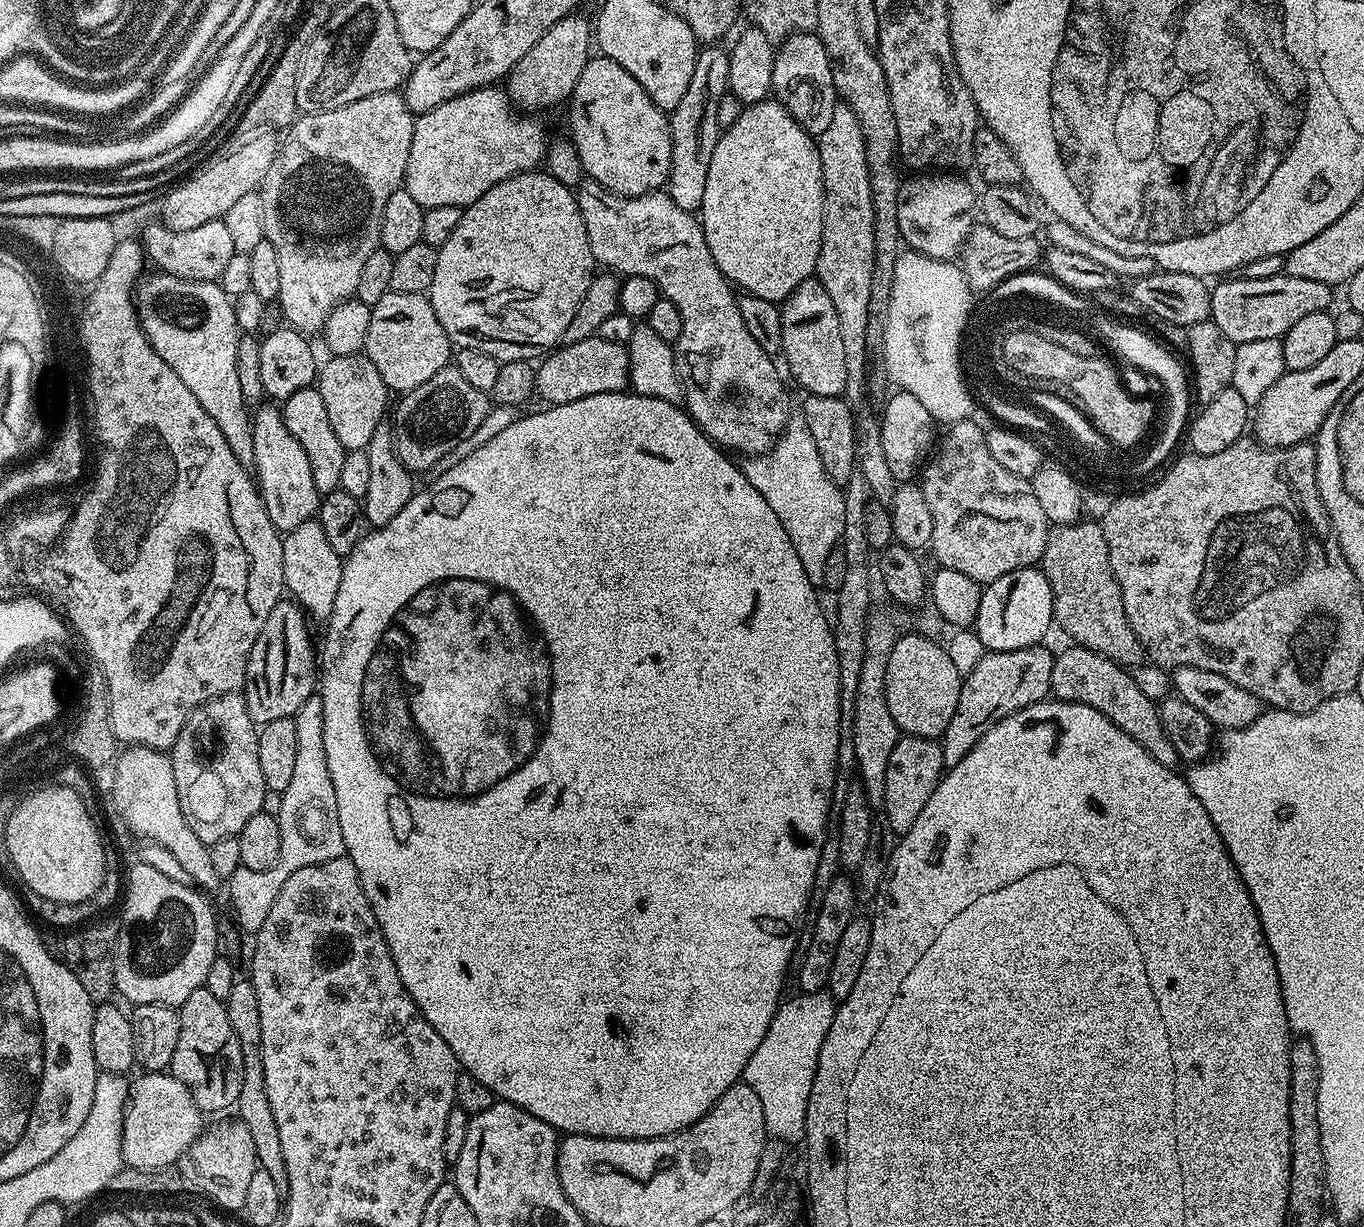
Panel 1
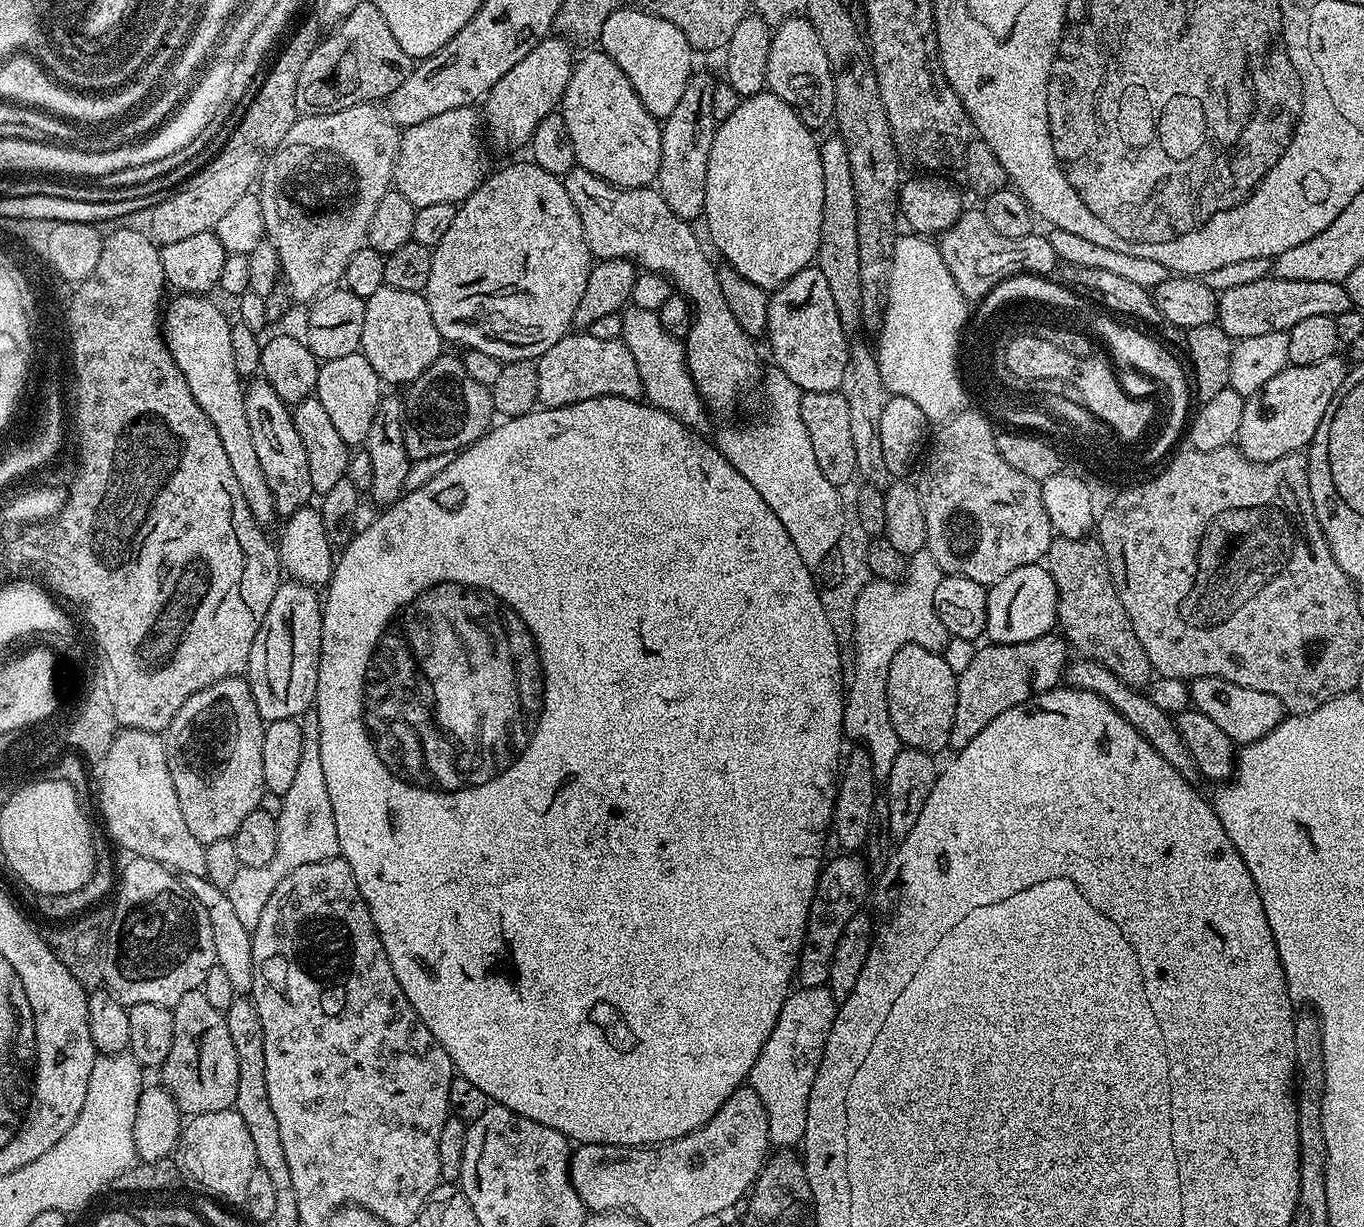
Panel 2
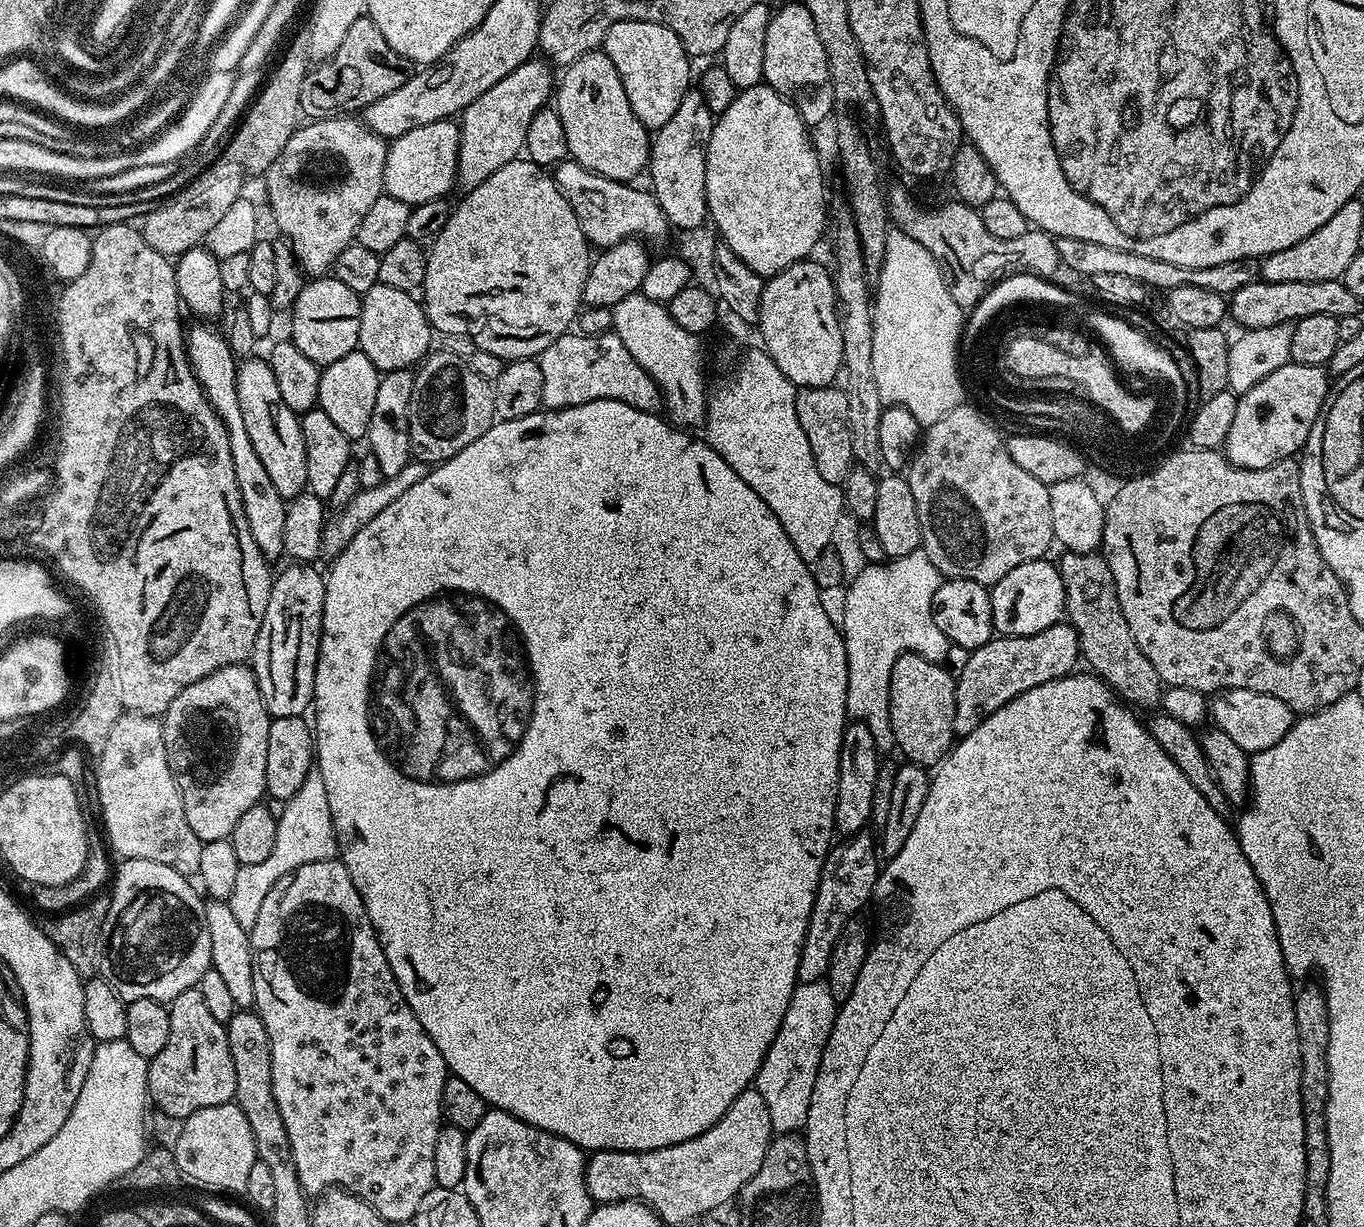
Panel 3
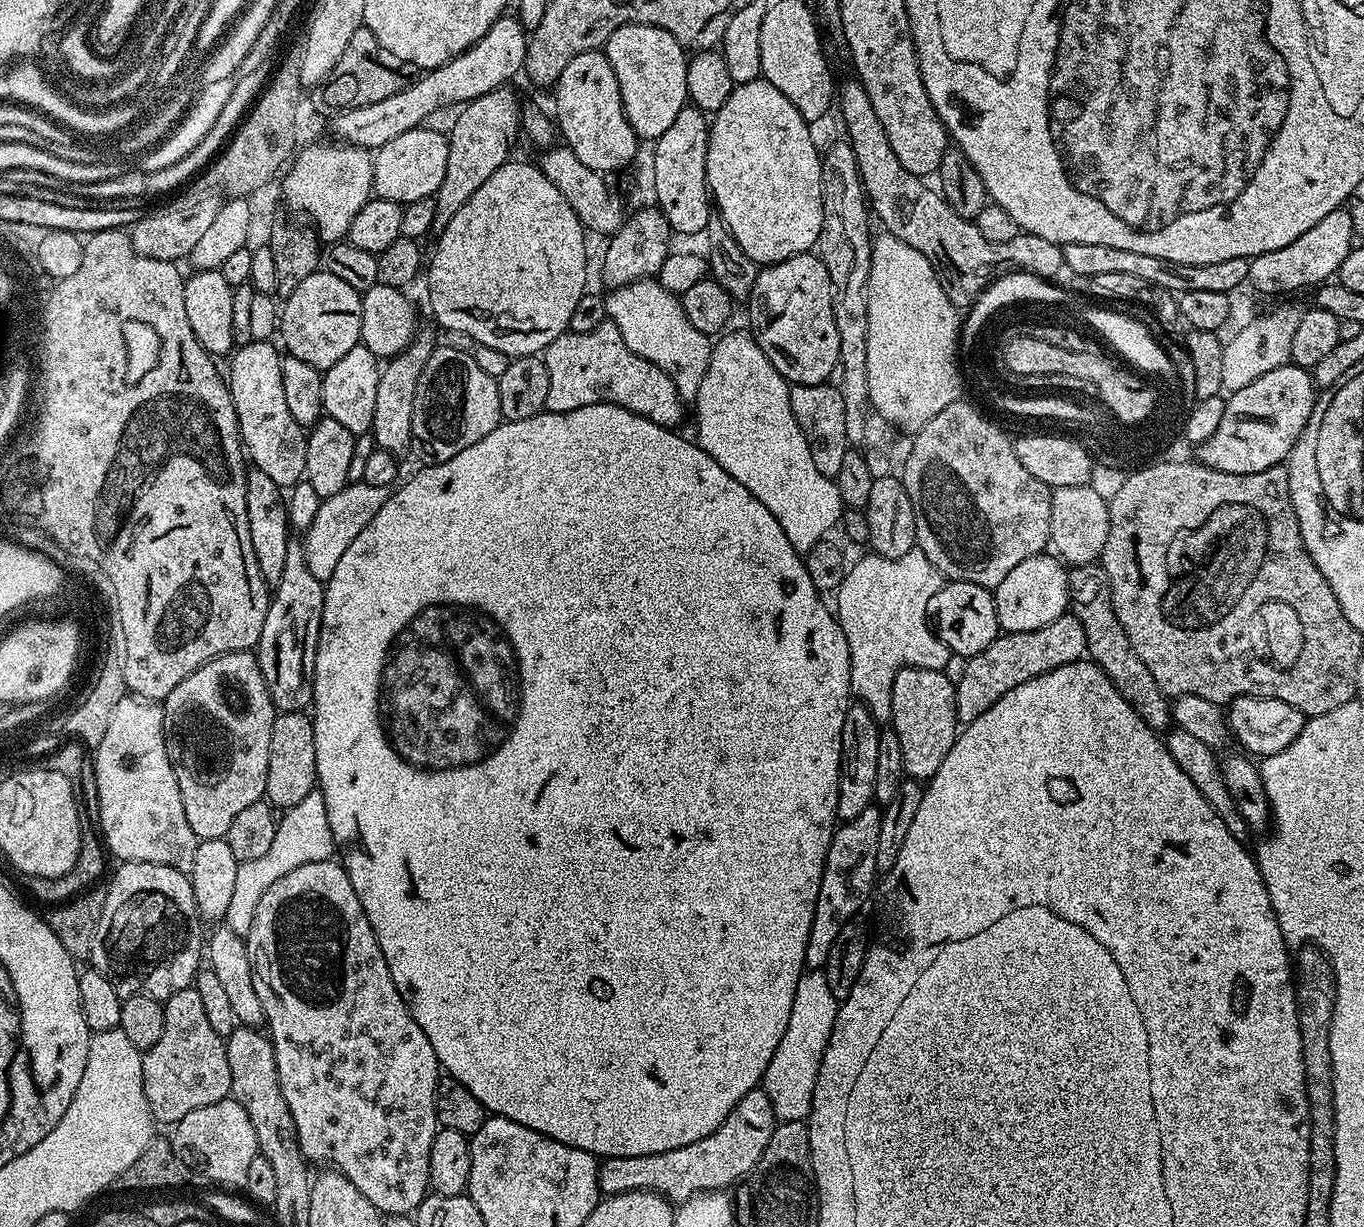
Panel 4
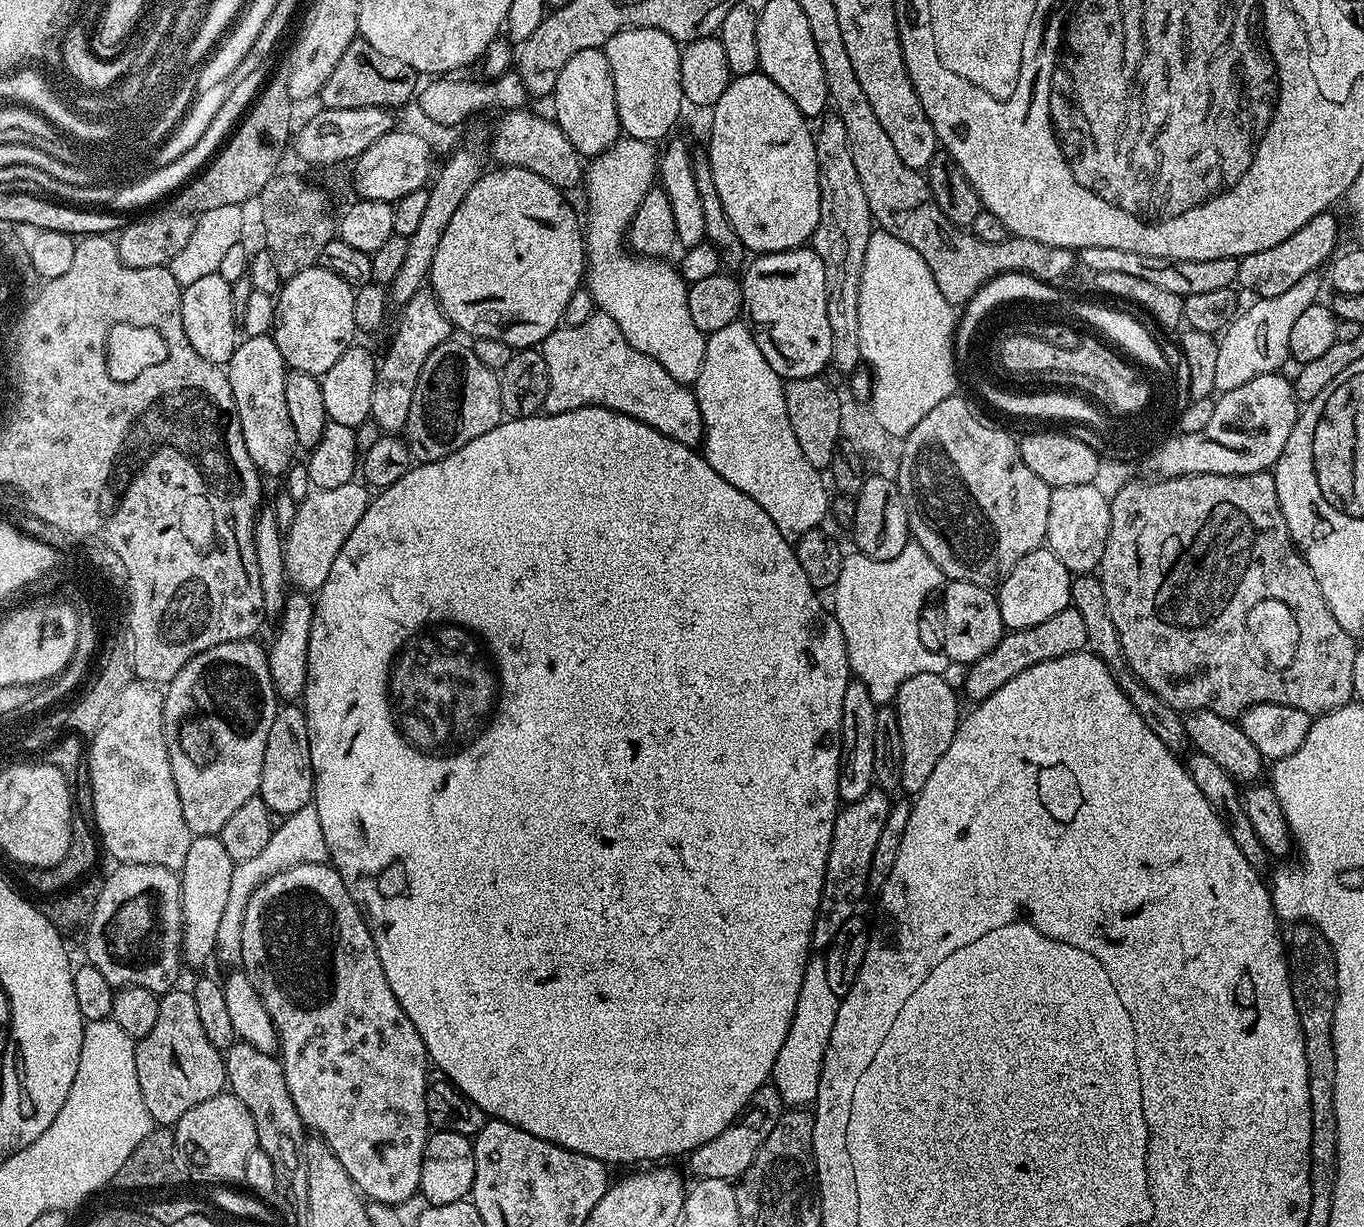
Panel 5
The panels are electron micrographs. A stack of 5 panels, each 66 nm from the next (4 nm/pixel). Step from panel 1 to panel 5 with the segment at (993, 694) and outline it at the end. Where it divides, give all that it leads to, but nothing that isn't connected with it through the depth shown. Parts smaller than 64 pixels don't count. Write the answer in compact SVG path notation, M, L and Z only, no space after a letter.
M1071 606L1063 608L1058 610L1058 614L1054 614L1054 618L1046 618L1046 622L1038 622L1038 626L1005 631L998 646L994 646L990 654L978 658L965 671L963 695L968 695L972 702L985 700L990 694L994 694L994 690L998 690L998 686L1006 686L1010 678L1018 678L1022 670L1030 670L1030 666L1038 666L1038 662L1083 652L1087 647L1086 622L1082 614L1078 614L1078 610Z

